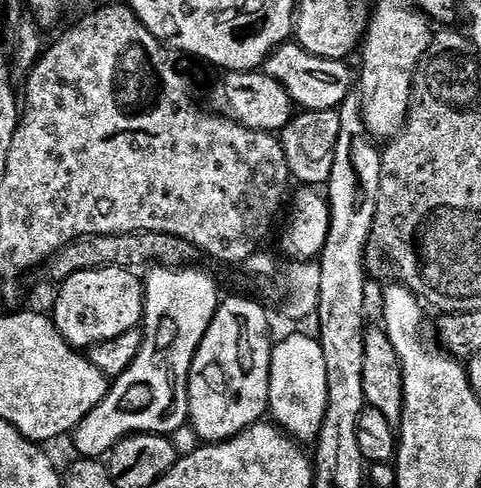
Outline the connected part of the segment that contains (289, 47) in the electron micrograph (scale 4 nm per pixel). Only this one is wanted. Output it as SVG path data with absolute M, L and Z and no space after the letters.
M289 41L269 55L266 70L268 75L274 76L283 85L286 93L290 93L297 108L305 111L334 111L349 98L348 86L354 83L354 71L348 65L343 59L320 57L299 43Z

